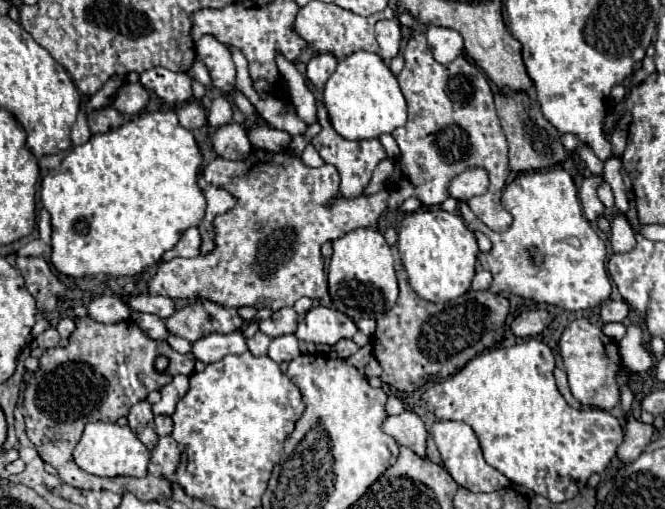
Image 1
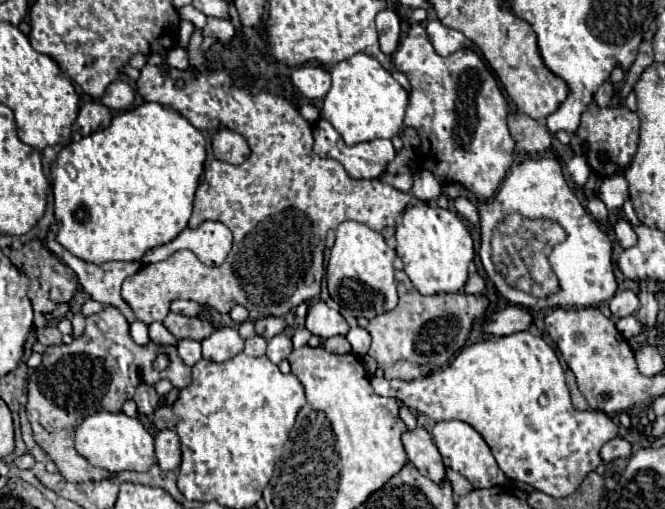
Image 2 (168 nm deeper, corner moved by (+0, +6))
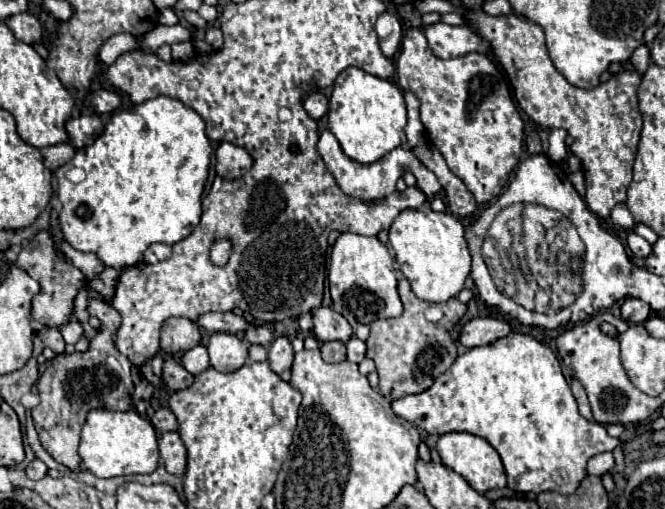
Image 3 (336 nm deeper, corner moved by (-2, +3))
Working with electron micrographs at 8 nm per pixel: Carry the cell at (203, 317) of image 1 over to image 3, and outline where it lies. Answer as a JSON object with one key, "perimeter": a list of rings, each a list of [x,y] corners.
{"perimeter":[[[171,317],[163,323],[161,329],[161,351],[165,353],[177,353],[187,351],[201,343],[199,327],[183,317]]]}

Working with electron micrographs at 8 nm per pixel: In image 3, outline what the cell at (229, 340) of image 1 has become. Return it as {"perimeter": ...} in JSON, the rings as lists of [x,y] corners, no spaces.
{"perimeter":[[[213,333],[209,339],[209,361],[217,371],[237,371],[247,359],[247,343],[233,333]]]}

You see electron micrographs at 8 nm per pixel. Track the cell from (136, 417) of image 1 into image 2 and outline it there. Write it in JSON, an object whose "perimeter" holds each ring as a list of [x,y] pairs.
{"perimeter":[[[139,384],[133,400],[137,402],[137,410],[145,416],[151,416],[153,410],[159,406],[159,394],[149,384]]]}

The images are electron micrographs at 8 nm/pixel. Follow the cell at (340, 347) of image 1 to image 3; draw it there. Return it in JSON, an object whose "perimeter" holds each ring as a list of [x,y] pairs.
{"perimeter":[[[341,341],[323,343],[321,355],[323,355],[325,363],[341,363],[341,361],[345,361],[345,345]]]}

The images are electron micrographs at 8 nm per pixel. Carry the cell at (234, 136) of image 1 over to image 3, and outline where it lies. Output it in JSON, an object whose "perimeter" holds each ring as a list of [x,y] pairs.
{"perimeter":[[[223,141],[217,147],[215,159],[217,159],[217,163],[215,163],[217,175],[221,175],[225,179],[237,179],[237,177],[245,175],[253,165],[251,155],[243,147],[227,143],[227,141]]]}

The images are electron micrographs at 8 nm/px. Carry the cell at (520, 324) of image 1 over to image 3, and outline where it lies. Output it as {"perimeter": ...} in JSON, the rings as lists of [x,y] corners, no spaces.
{"perimeter":[[[479,317],[471,319],[459,335],[459,343],[465,347],[479,347],[489,345],[501,337],[507,337],[511,333],[511,325],[497,317]]]}

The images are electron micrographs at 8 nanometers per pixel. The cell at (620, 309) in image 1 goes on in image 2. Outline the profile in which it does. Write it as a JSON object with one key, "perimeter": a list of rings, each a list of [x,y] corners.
{"perimeter":[[[625,290],[625,292],[617,292],[611,298],[609,308],[611,308],[611,312],[613,312],[615,318],[625,318],[625,316],[635,314],[641,308],[641,302],[639,302],[639,298],[637,298],[635,292]]]}

